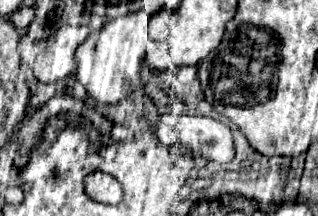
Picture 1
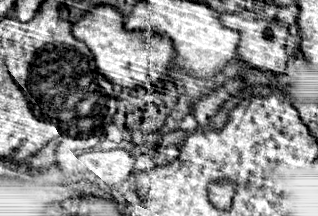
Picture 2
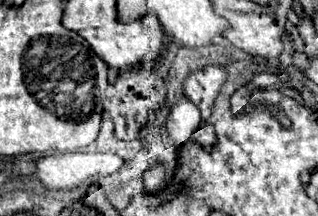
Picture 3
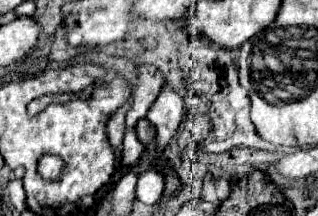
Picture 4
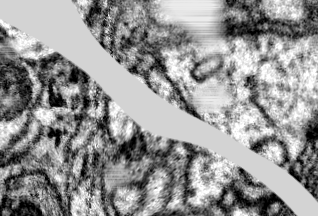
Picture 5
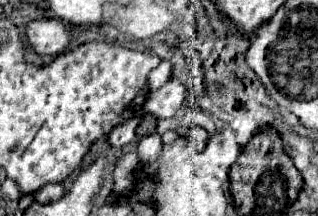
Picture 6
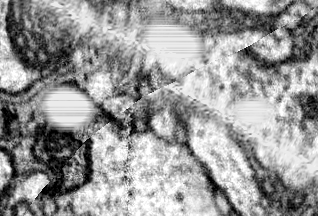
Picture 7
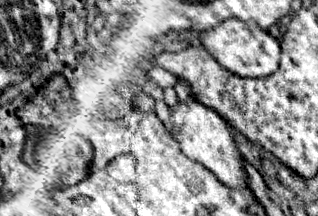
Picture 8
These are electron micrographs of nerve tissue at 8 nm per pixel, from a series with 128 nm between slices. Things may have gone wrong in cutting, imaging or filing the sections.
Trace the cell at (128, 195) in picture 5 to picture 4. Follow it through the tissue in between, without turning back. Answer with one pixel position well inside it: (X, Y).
(150, 187)

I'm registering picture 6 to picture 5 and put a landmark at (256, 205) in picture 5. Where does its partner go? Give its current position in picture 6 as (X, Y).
(43, 207)

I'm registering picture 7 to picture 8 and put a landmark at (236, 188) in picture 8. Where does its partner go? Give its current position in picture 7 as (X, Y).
(228, 193)

